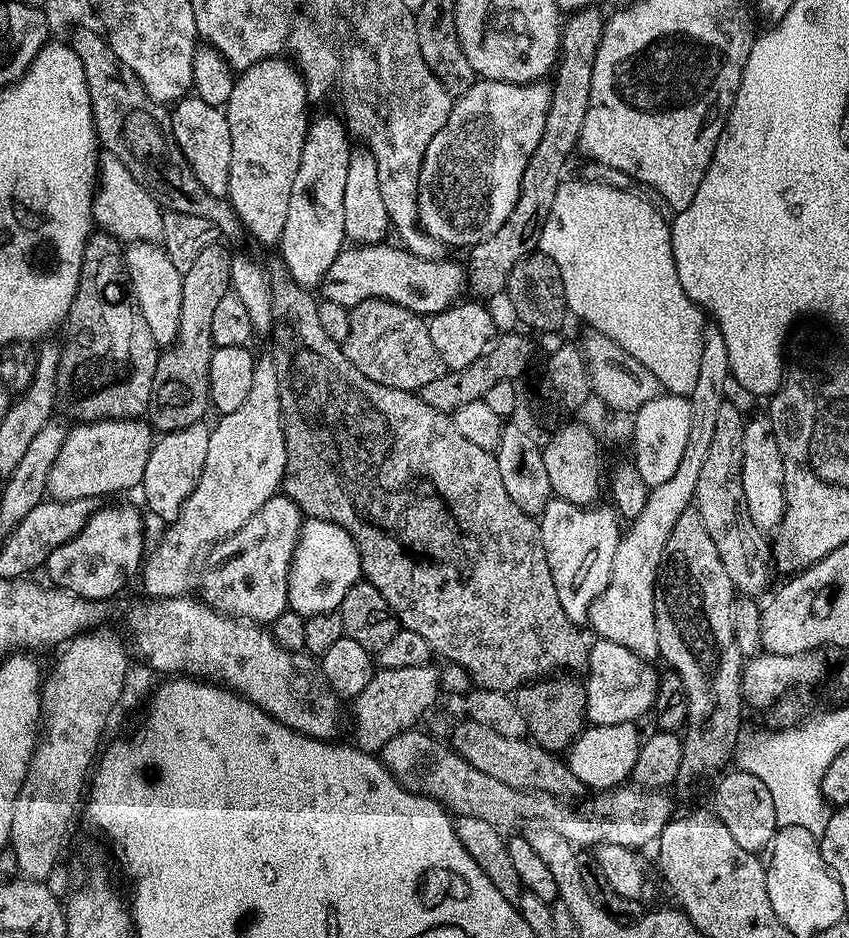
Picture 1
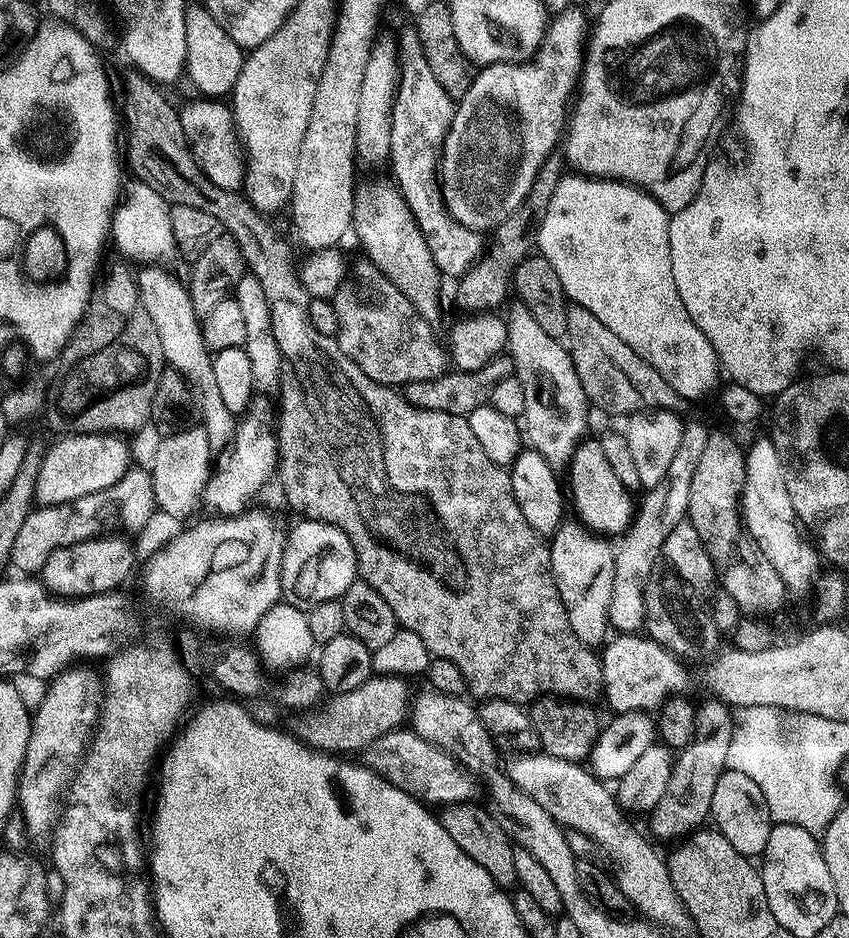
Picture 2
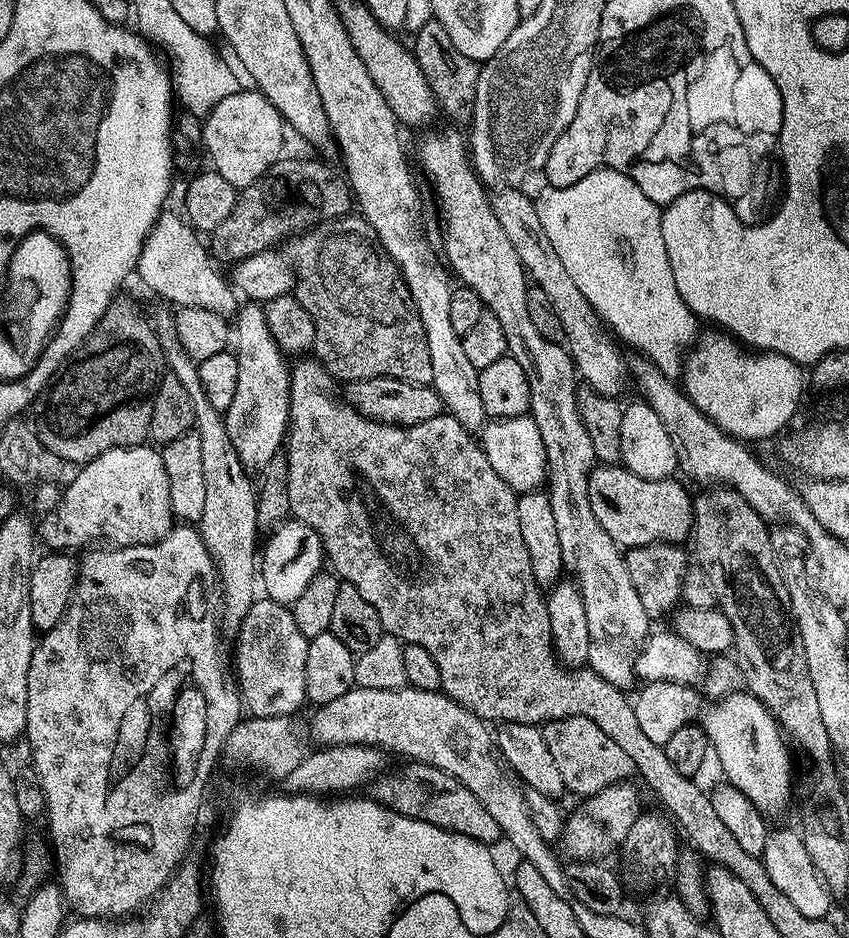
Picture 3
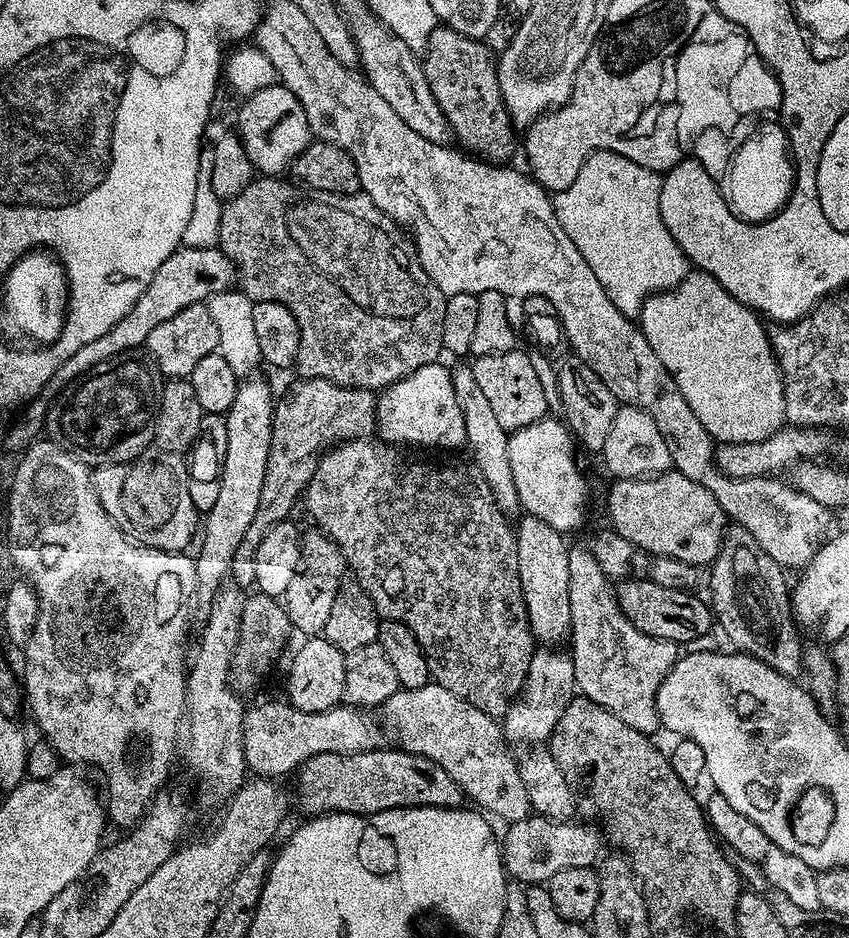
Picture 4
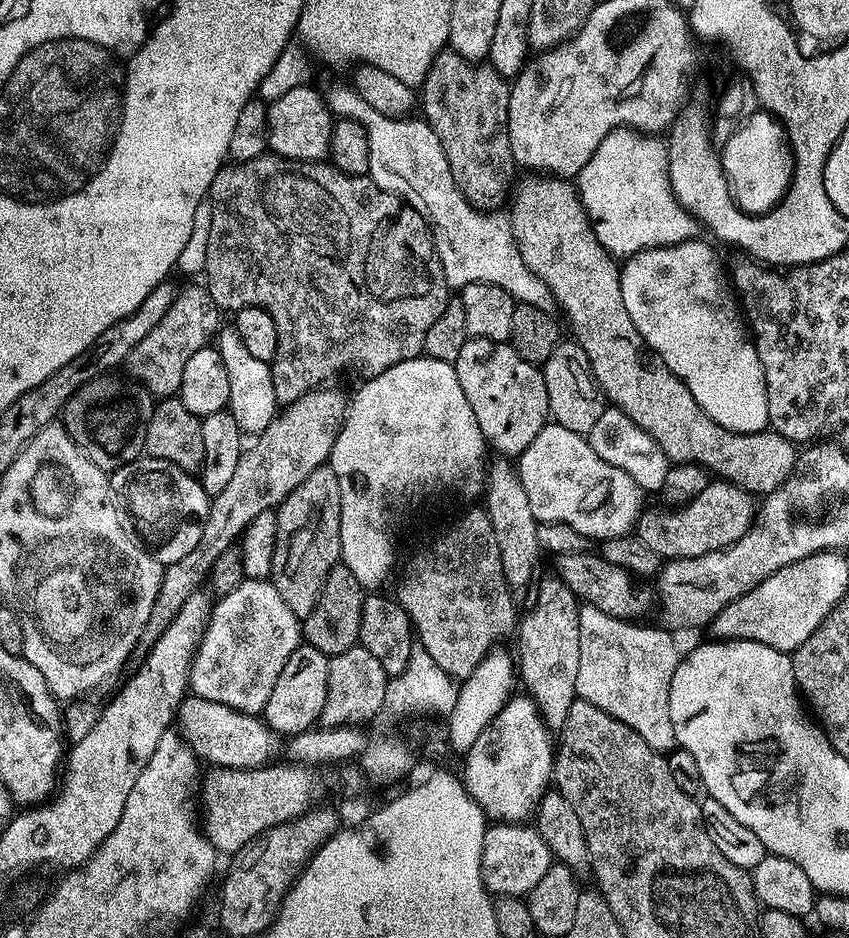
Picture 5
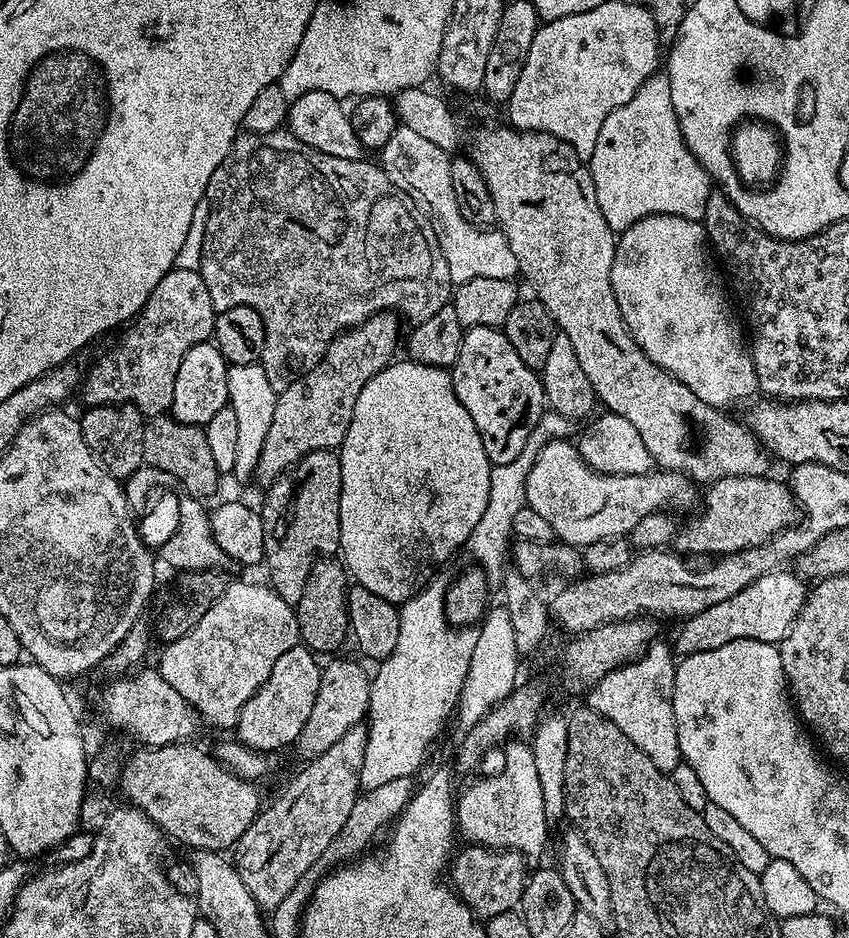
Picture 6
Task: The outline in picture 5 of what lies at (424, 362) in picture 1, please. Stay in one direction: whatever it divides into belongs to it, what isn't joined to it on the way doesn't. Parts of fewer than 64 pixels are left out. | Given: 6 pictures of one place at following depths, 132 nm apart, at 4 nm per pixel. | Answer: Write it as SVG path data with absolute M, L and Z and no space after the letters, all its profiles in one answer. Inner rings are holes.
M275 154L232 162L220 168L210 189L210 203L212 217L206 242L206 266L203 270L203 275L208 276L206 287L210 298L214 298L214 302L222 310L264 308L270 318L274 318L274 326L278 326L278 350L270 367L277 405L287 406L308 392L331 385L328 383L343 372L353 372L360 376L361 381L372 380L378 374L390 370L390 366L398 366L398 362L412 360L423 353L426 333L430 331L430 326L434 326L442 310L446 310L450 289L436 253L436 243L432 240L432 230L422 214L418 214L418 210L407 207L401 199L398 202L390 200L390 192L379 188L368 176L351 176L339 172L328 162L287 160L286 157Z

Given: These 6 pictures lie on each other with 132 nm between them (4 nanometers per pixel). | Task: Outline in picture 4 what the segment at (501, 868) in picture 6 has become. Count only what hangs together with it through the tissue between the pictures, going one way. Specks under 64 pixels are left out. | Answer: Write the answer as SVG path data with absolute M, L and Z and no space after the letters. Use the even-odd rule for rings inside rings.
M535 814L511 823L509 832L502 838L505 873L521 885L540 886L551 876L558 874L558 870L593 867L601 855L601 833L599 836L590 825L576 823L548 820L545 816ZM596 855L598 855L597 860Z

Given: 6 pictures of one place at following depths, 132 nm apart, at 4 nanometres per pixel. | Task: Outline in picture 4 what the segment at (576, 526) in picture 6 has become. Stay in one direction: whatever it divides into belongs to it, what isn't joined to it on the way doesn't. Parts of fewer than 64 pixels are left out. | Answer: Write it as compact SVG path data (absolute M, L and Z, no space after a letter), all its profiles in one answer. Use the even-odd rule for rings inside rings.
M552 419L539 420L525 428L515 429L509 435L510 466L512 466L521 509L529 516L542 518L560 532L571 534L583 522L584 511L588 508L588 480L584 477L579 462L576 461L577 445L567 423Z

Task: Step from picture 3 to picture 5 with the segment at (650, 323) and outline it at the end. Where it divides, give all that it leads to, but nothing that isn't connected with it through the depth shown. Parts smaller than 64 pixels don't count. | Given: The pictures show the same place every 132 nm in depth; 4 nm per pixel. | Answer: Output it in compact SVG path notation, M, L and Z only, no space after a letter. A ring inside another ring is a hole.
M631 126L615 128L613 132L606 134L606 138L602 138L598 150L594 150L590 162L582 166L574 184L579 191L580 202L588 215L592 232L612 258L629 258L647 248L666 248L671 244L697 239L701 235L701 225L685 211L672 193L668 177L667 143L653 135L638 132Z

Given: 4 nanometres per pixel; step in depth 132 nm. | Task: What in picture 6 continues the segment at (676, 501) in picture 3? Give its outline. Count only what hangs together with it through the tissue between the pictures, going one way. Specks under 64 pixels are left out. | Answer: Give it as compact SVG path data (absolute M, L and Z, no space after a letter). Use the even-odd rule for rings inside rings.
M766 475L727 476L713 480L707 485L708 494L705 498L703 495L702 507L695 513L697 516L677 531L675 551L680 554L714 552L712 554L719 558L767 544L777 532L793 527L798 520L798 501L785 481L783 484L772 479L771 475Z

